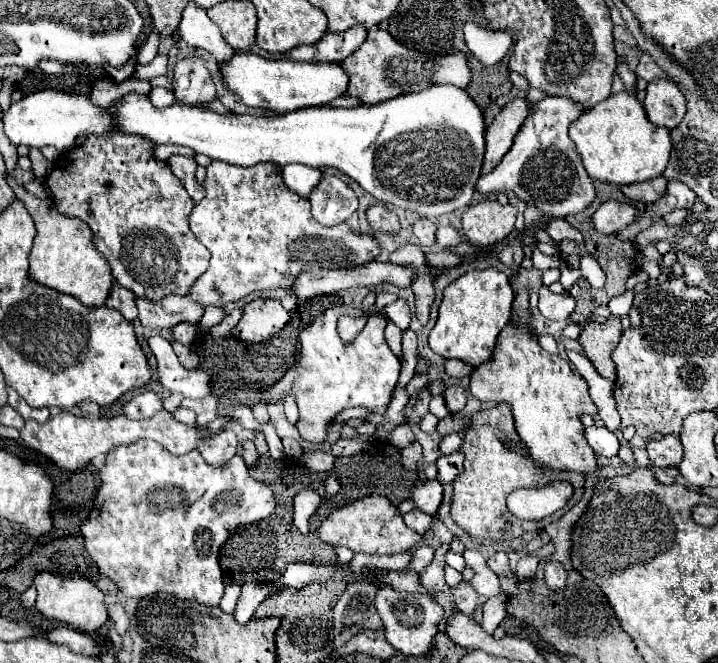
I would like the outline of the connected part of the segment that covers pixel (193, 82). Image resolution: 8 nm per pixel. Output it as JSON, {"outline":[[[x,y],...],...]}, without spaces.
{"outline":[[[188,55],[174,65],[174,97],[190,107],[204,107],[216,99],[214,81],[202,59]]]}

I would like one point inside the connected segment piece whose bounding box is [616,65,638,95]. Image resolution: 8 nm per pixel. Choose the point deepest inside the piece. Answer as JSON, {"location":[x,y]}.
{"location":[628,78]}

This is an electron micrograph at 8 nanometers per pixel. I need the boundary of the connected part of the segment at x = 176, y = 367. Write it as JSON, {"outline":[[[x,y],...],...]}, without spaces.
{"outline":[[[154,335],[148,339],[148,345],[158,363],[158,379],[168,391],[182,393],[184,397],[192,399],[202,399],[210,395],[208,375],[202,371],[186,371],[180,365],[176,353],[172,351],[170,341],[160,335]]]}

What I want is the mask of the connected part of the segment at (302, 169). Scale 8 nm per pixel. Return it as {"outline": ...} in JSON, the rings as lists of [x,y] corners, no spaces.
{"outline":[[[290,164],[282,168],[284,183],[295,193],[308,197],[316,183],[320,181],[322,173],[312,167],[302,164]]]}

